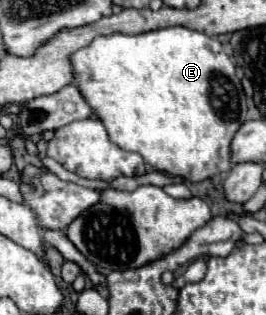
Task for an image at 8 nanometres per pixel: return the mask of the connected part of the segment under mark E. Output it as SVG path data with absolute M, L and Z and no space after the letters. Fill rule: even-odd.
M167 27L167 29L157 29L157 31L149 31L149 33L139 33L139 35L111 33L107 37L95 37L95 41L91 41L89 47L75 51L71 55L71 69L73 69L73 85L83 93L83 99L87 101L87 105L91 105L93 113L103 121L111 141L125 151L139 153L145 159L145 163L149 163L157 171L173 175L173 177L183 177L189 181L205 181L205 179L225 173L233 167L229 145L231 145L233 135L241 127L241 123L247 119L247 99L245 99L245 93L241 87L241 81L235 75L235 65L233 65L231 57L223 51L223 45L215 37L209 37L205 33L199 33L199 31L193 31L187 27Z

